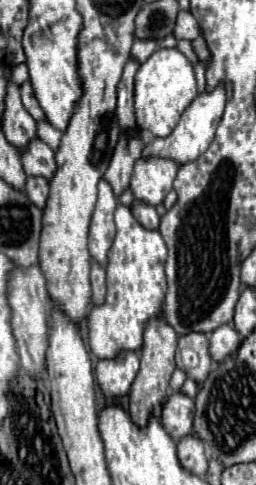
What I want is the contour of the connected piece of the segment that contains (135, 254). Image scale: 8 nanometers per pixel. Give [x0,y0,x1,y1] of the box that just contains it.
[88,204,166,358]

